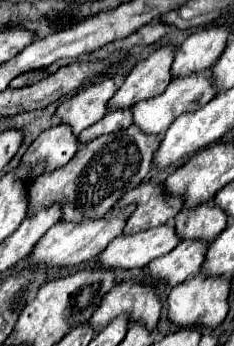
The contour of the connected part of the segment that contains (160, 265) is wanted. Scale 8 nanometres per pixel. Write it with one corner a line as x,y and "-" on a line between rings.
181,241
173,251
167,255
153,259
149,269
151,281
165,281
167,285
179,285
185,279
197,275
205,261
205,253
209,249
209,241

